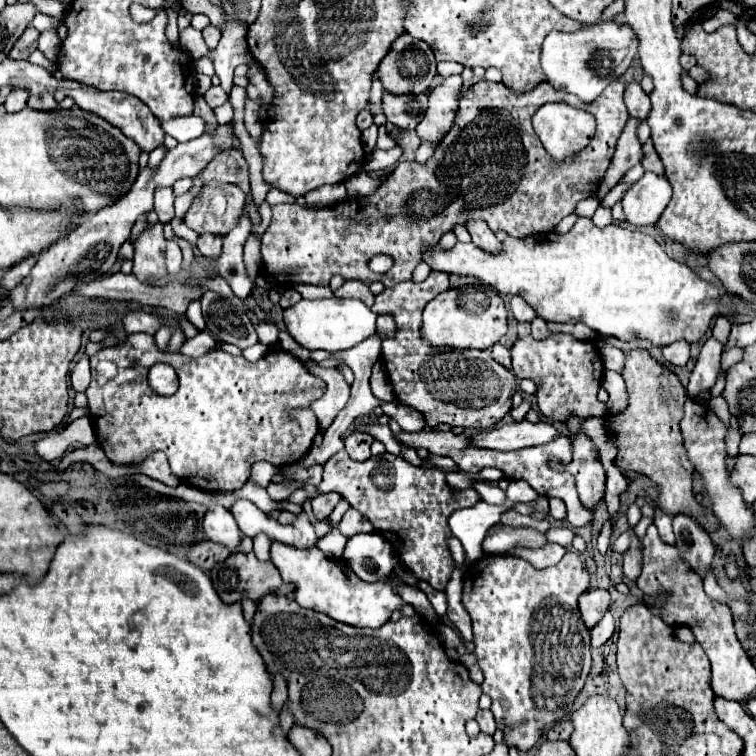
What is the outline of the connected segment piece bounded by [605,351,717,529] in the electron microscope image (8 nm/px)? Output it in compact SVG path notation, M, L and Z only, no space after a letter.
M631 351L627 353L623 379L629 391L629 407L625 413L605 417L611 441L619 447L617 467L621 471L635 471L647 475L661 489L659 507L669 513L685 513L697 519L705 529L717 529L717 519L703 507L697 505L691 493L691 475L693 467L687 459L687 451L683 447L679 421L683 419L685 405L685 389L679 383L677 375L669 369L661 367L647 351Z

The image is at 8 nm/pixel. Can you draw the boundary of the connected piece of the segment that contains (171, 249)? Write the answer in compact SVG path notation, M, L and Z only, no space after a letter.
M175 241L167 243L167 269L171 275L177 275L181 267L181 249Z

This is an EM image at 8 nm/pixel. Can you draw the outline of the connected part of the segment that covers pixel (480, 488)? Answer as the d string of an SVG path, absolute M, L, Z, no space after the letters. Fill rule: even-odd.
M475 481L473 483L473 487L475 487L475 491L481 495L481 499L483 501L487 501L487 503L501 503L501 489L499 487L495 487L495 485L487 485L487 483L483 483L483 481Z

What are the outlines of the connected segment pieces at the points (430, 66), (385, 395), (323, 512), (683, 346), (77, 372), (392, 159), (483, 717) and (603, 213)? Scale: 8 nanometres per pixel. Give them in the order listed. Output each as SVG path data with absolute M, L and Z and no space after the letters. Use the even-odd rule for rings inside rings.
M405 33L391 45L391 51L383 57L375 75L379 75L379 81L383 83L387 93L407 95L407 93L425 93L427 87L431 85L435 73L437 73L437 63L435 63L431 47L425 41L415 39ZM409 55L415 55L415 61Z
M375 363L373 367L373 375L371 375L371 389L373 389L373 395L383 401L383 403L389 403L389 401L395 401L395 395L393 395L393 387L387 379L387 373L383 369L383 363Z
M325 493L325 495L317 495L313 501L311 501L311 507L313 507L313 515L317 521L323 521L327 519L333 507L341 501L341 497L337 493Z
M677 341L677 343L663 347L663 359L669 361L671 365L685 367L689 361L689 345L685 341Z
M83 355L81 361L75 365L73 373L71 373L71 385L75 391L85 391L89 387L89 379L91 379L91 373L89 373L89 357Z
M393 147L389 151L381 151L381 149L375 149L371 159L367 161L365 165L365 171L367 173L373 173L373 171L383 171L383 169L389 169L391 165L397 163L397 159L401 157L401 147Z
M487 709L487 711L479 711L477 713L477 723L479 723L479 727L481 727L481 731L483 733L487 733L487 735L493 735L495 733L495 719L493 719L493 713Z
M599 205L599 207L597 207L597 211L595 211L595 215L593 215L593 223L595 223L597 227L607 227L607 225L611 225L611 223L613 223L611 209L607 209L607 207Z

